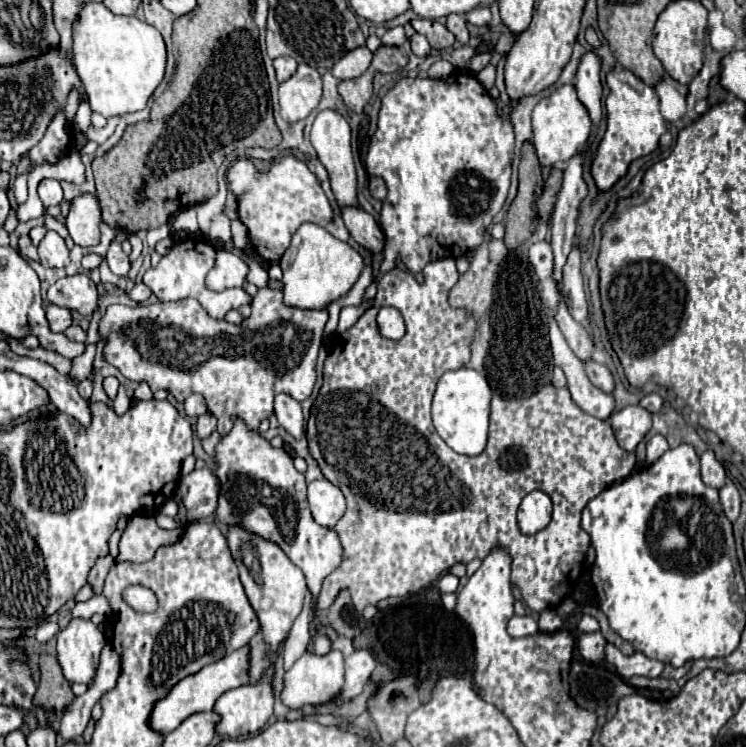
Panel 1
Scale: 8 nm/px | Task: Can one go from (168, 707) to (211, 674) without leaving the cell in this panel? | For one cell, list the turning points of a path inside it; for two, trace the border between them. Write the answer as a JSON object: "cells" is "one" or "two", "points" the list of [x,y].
{"cells":"one","points":[[191,705]]}

